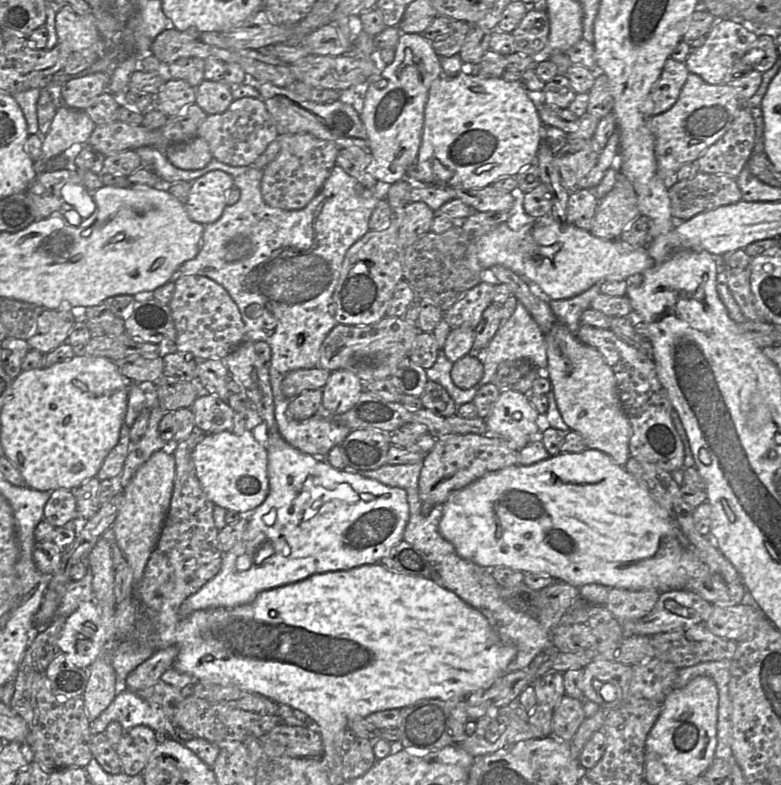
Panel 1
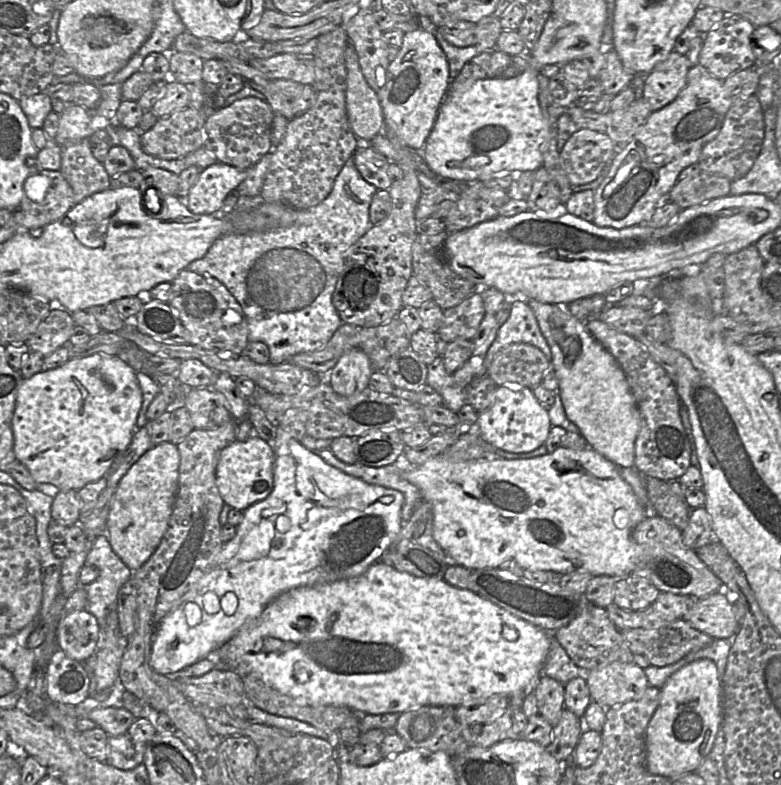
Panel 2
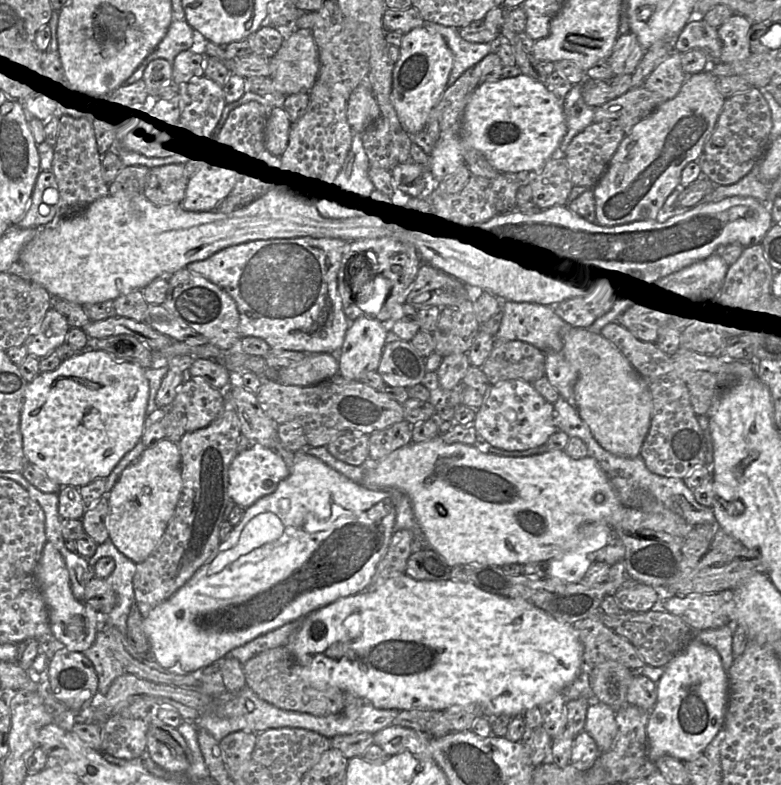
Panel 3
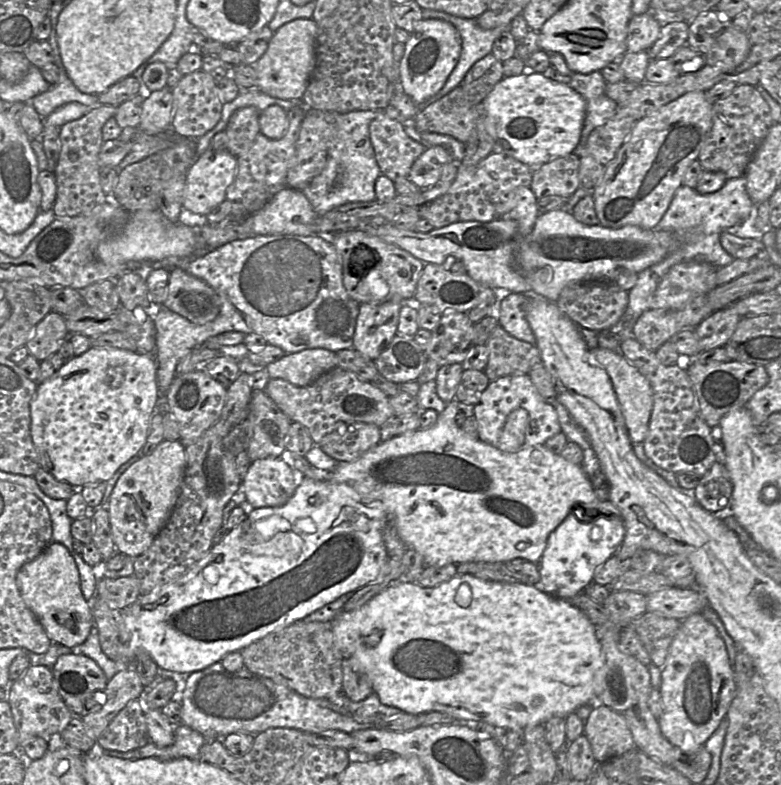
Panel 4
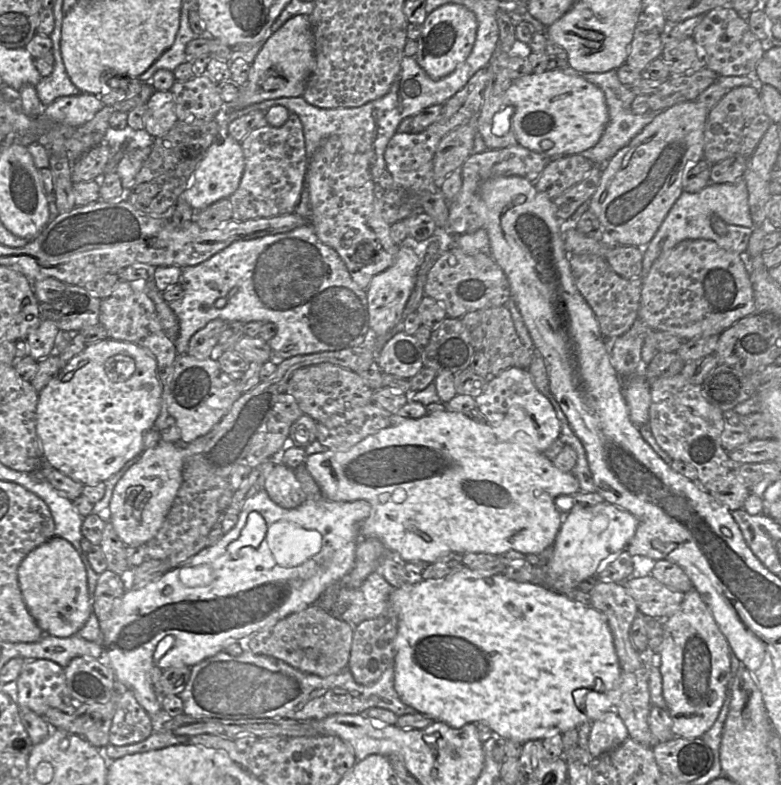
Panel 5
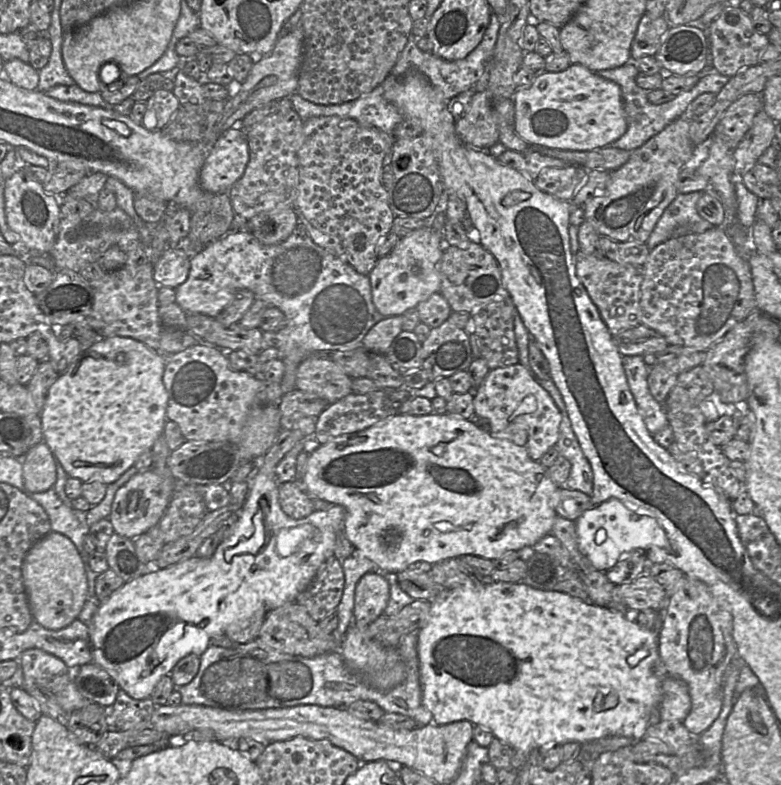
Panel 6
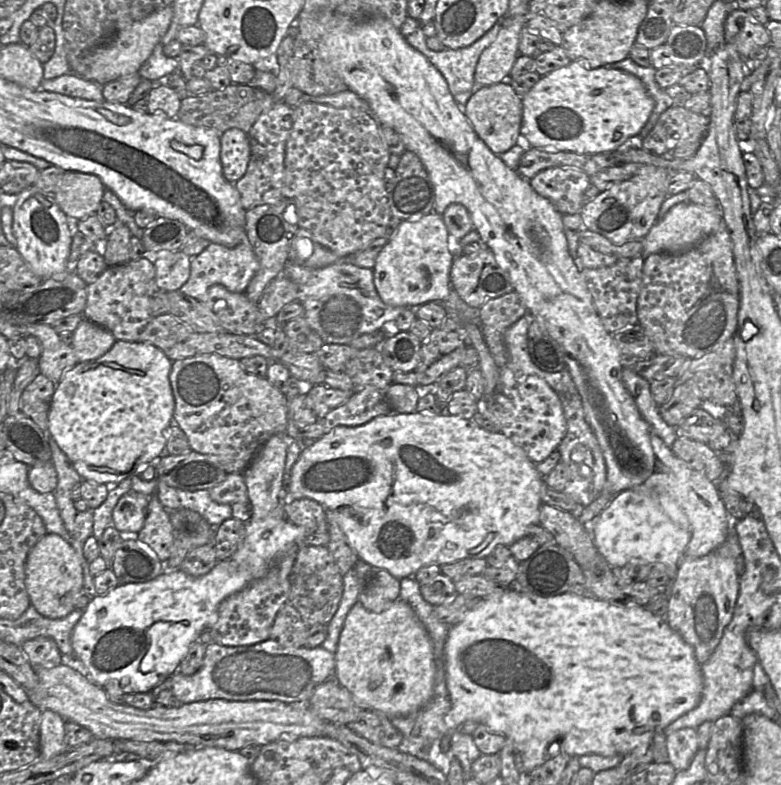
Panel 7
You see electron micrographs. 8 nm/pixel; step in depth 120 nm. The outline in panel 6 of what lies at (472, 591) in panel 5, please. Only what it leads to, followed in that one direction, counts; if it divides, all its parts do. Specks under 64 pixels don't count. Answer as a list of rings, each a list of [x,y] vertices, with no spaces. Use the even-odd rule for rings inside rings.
[[[496,583],[491,584],[485,587],[475,587],[475,588],[456,588],[456,589],[442,589],[442,592],[433,600],[424,600],[431,601],[431,610],[429,618],[423,628],[418,632],[418,660],[419,660],[419,681],[422,691],[422,703],[427,710],[429,710],[433,716],[433,722],[437,725],[447,725],[453,722],[467,720],[470,721],[473,725],[481,726],[484,729],[489,730],[495,738],[509,745],[511,748],[515,748],[522,752],[524,755],[527,755],[533,749],[544,749],[551,744],[560,744],[568,742],[577,742],[580,745],[598,740],[608,736],[623,736],[623,737],[633,737],[635,741],[639,741],[643,738],[646,727],[648,727],[648,720],[651,713],[654,709],[658,708],[658,705],[661,701],[661,684],[662,680],[667,676],[665,667],[661,661],[658,651],[658,639],[659,635],[655,633],[654,630],[644,629],[640,627],[635,621],[628,620],[624,614],[621,614],[613,609],[601,607],[595,605],[588,601],[583,601],[577,597],[573,597],[569,594],[559,592],[559,591],[550,591],[550,590],[540,590],[528,586],[523,583]]]

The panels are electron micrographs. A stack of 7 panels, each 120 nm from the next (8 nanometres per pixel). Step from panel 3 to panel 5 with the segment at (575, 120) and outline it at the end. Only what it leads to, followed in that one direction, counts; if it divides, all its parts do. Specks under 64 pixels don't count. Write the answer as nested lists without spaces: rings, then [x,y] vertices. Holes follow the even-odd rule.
[[[568,66],[561,69],[567,74],[581,76],[588,82],[598,86],[605,95],[605,101],[608,108],[609,121],[598,141],[598,143],[584,152],[582,155],[595,165],[604,165],[621,148],[626,146],[645,126],[647,126],[660,111],[647,111],[643,114],[634,114],[631,110],[631,104],[637,96],[631,87],[622,84],[617,76],[616,70],[610,70],[604,73],[584,73],[576,71]]]

